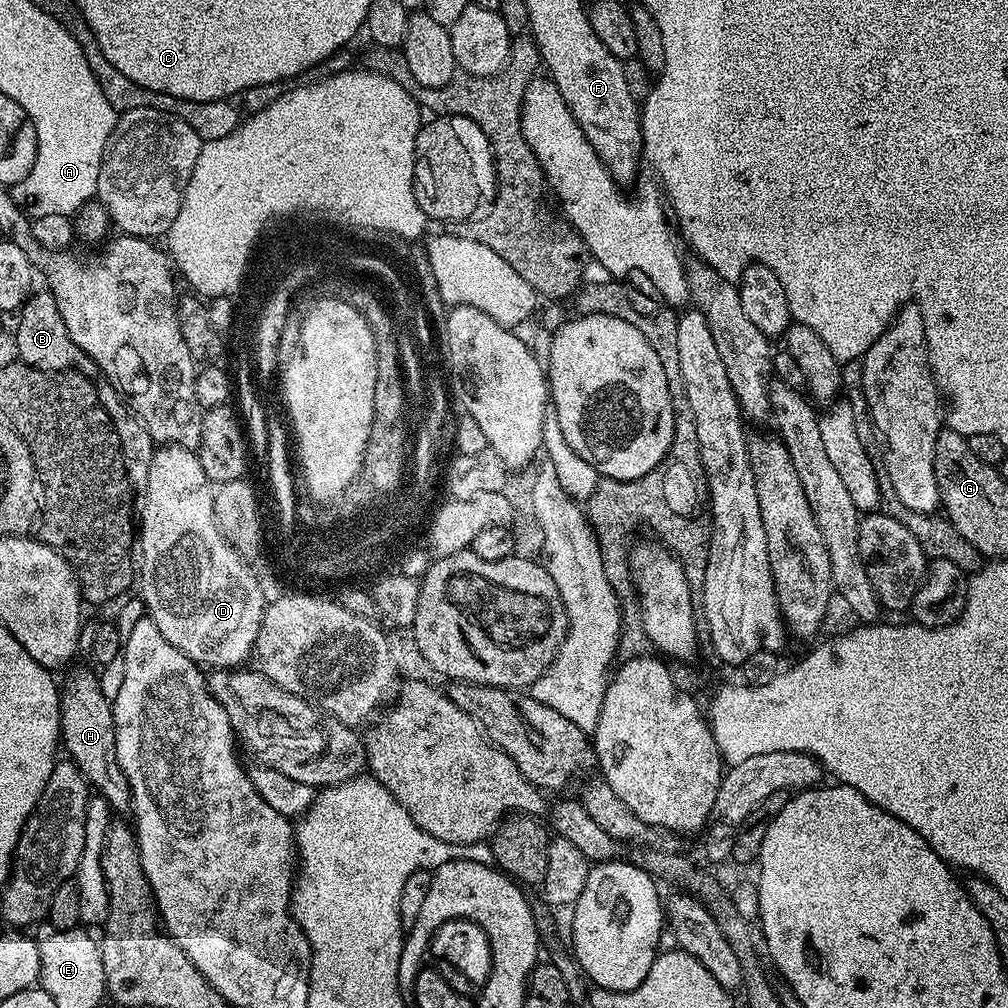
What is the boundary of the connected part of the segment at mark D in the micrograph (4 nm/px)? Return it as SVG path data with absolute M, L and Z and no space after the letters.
M166 444L157 447L151 453L148 461L150 462L148 464L148 481L144 484L144 505L141 508L139 505L138 508L138 588L140 584L140 596L144 599L145 606L148 607L147 619L152 620L154 626L158 626L158 630L162 630L162 638L166 638L166 642L170 642L170 646L178 646L178 650L182 650L182 654L186 654L186 658L190 658L195 664L201 666L209 664L207 667L212 670L235 669L237 666L243 665L240 663L247 656L249 659L253 655L266 607L264 592L260 589L255 574L248 569L247 562L239 556L241 553L236 545L229 543L223 530L220 529L214 510L214 484L208 479L206 470L202 470L199 455L193 449L183 448L181 444Z

